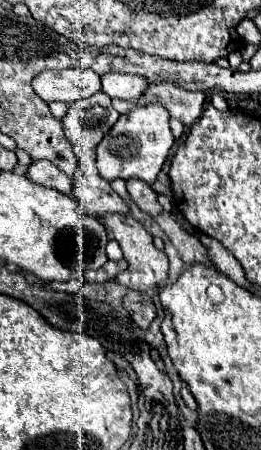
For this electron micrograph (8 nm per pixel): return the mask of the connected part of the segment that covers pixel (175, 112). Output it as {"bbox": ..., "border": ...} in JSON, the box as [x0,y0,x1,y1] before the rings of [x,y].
{"bbox":[139,82,203,126],"border":[[[163,82],[147,88],[147,96],[139,102],[139,106],[161,104],[171,114],[171,118],[177,118],[181,124],[191,126],[201,116],[203,102],[203,92],[189,92],[185,88],[179,88],[177,84]]]}

